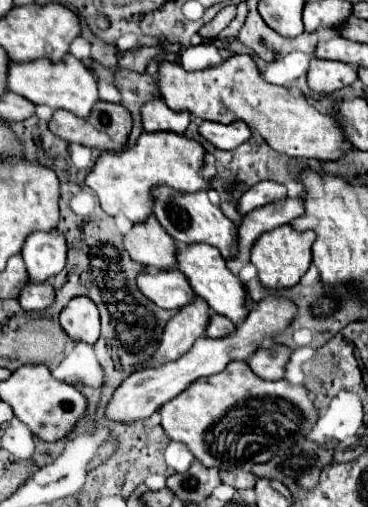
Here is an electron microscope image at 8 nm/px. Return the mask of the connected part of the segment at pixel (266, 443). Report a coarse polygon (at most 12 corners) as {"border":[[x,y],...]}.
{"border":[[244,361],[158,413],[224,471],[266,463],[318,417],[304,387]]}

